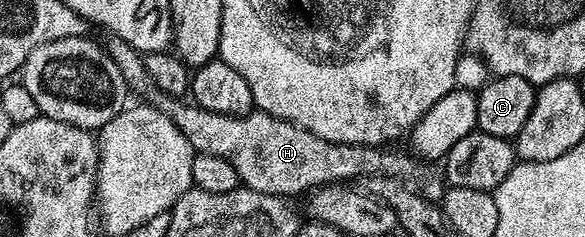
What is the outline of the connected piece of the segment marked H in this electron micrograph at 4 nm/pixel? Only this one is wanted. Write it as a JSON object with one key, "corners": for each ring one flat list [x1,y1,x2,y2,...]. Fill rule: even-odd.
{"corners":[[107,36,105,40,106,54,112,63,116,63,116,67,120,67,120,75,124,75,127,90,131,94,139,93,142,96,139,98,145,104,168,115,168,119,180,127,184,139,188,139,195,154,207,153,228,159,228,163,236,167,239,182,247,189,255,189,273,197,294,199,297,193,309,194,320,185,354,183,363,177,388,175,435,203,441,202,446,193,446,178,437,164,394,149,398,147,336,143,320,139,320,135,312,135,312,131,261,111,243,117,229,117,216,115,216,111,204,111,189,100,169,97,160,91,160,87,156,87,156,83,152,83,152,79,148,79,143,54,119,37]]}

